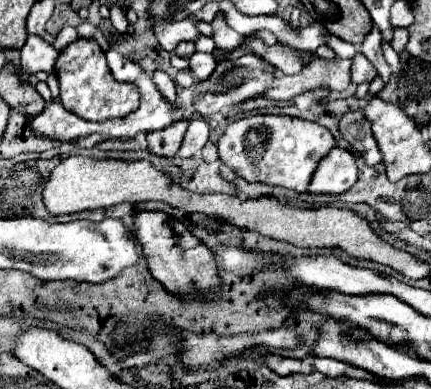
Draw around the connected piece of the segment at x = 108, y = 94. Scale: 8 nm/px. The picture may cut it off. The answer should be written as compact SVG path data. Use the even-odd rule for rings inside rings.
M79 37L77 41L69 43L57 63L55 63L55 73L61 85L61 105L79 115L81 119L87 121L107 121L107 119L115 119L115 117L127 117L129 113L133 113L139 107L139 89L135 83L119 83L117 79L113 79L109 67L107 67L107 59L105 59L105 51L99 47L99 43L95 39L83 39Z

